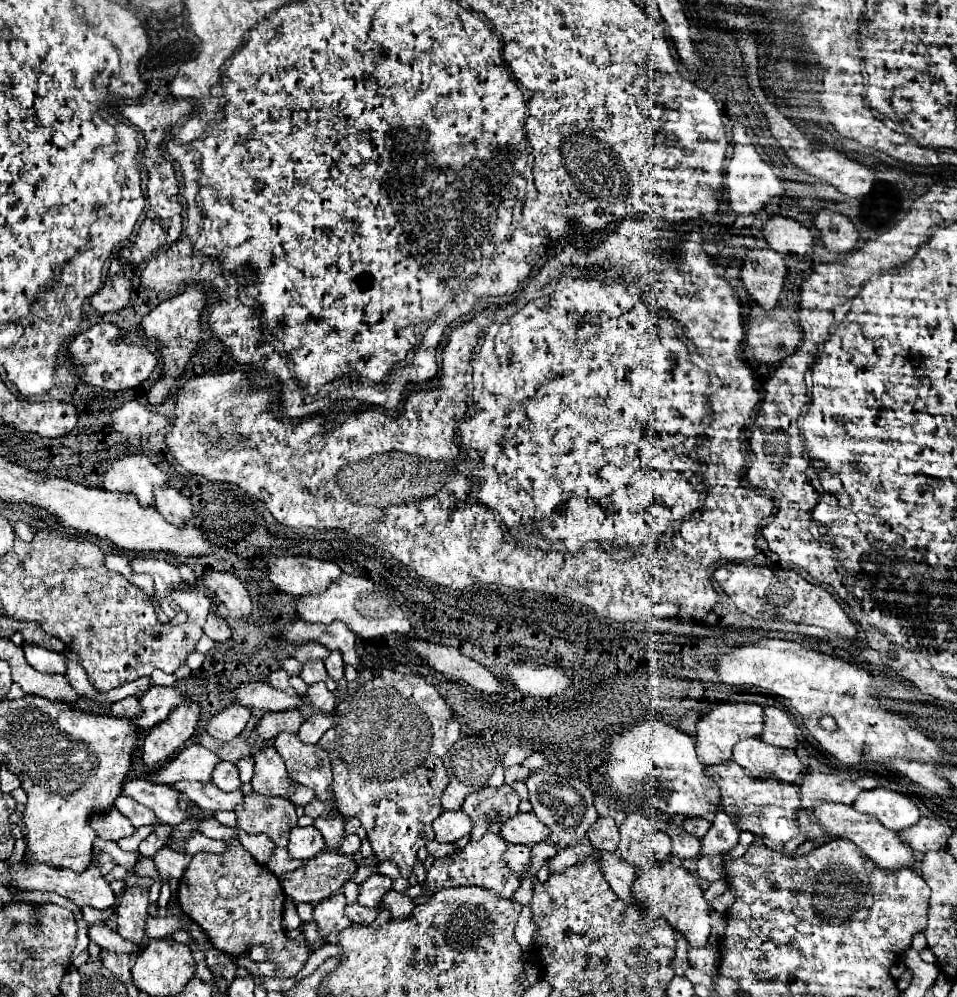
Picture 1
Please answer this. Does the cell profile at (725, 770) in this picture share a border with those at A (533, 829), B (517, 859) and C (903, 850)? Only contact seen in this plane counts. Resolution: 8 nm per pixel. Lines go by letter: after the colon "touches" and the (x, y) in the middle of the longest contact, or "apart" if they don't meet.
A: apart
B: apart
C: touches (799, 825)

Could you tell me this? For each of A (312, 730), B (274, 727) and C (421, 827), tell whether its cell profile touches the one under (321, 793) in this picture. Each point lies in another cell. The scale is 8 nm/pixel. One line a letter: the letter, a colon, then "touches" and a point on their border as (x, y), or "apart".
A: touches (305, 742)
B: touches (284, 731)
C: touches (331, 770)

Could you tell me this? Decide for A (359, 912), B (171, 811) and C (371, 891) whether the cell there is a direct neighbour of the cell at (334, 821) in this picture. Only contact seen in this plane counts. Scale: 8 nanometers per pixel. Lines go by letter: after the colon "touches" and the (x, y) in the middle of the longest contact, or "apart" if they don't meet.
A: apart
B: apart
C: apart

